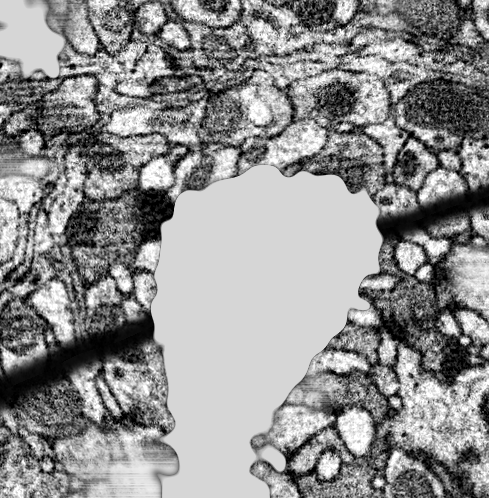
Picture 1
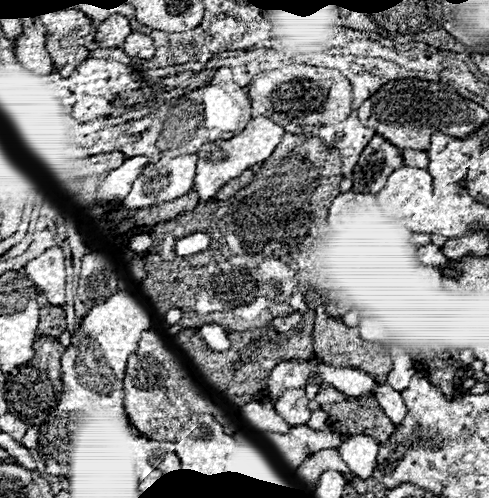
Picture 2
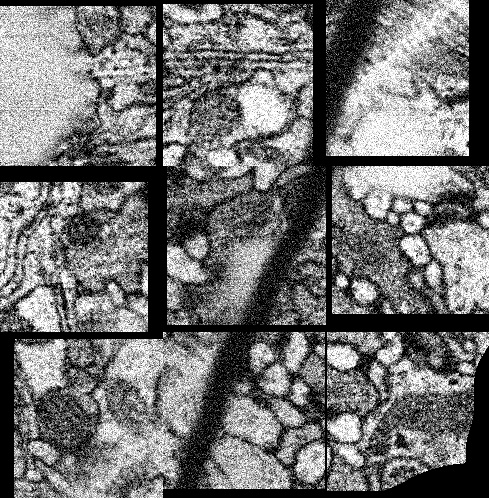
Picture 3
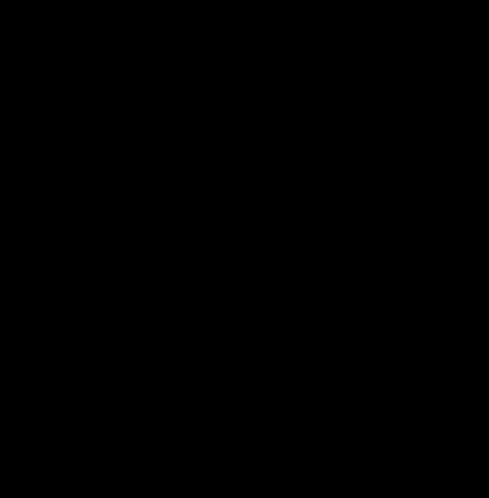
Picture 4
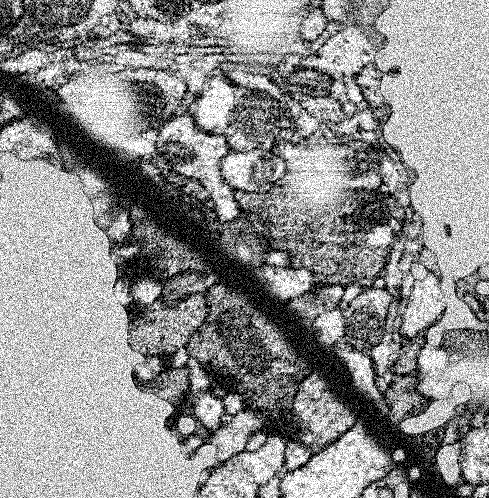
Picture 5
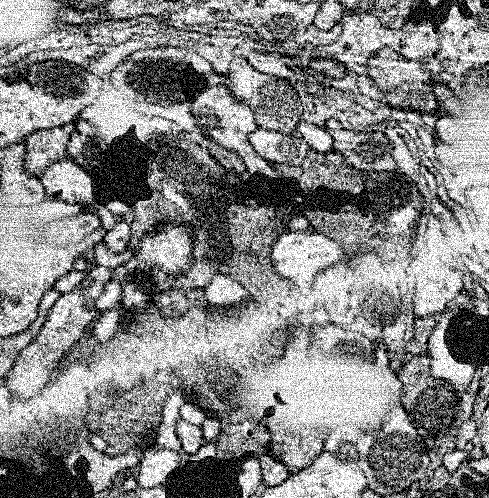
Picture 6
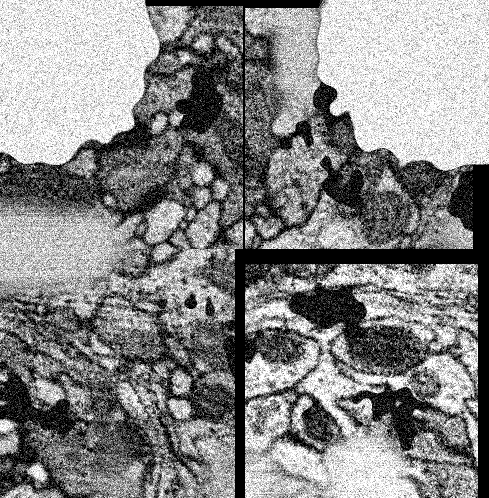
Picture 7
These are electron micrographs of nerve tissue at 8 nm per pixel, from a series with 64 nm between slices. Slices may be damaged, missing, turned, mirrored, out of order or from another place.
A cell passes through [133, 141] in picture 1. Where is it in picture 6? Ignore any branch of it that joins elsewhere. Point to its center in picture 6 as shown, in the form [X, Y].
[370, 152]

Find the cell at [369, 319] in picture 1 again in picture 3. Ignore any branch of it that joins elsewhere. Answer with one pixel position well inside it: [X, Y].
[365, 292]

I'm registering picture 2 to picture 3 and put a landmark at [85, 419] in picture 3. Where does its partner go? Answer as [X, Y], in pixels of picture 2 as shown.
[55, 392]

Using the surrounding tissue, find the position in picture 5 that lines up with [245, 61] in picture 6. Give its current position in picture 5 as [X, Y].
[220, 81]

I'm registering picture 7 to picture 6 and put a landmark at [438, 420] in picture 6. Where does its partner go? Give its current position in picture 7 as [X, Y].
[430, 174]

